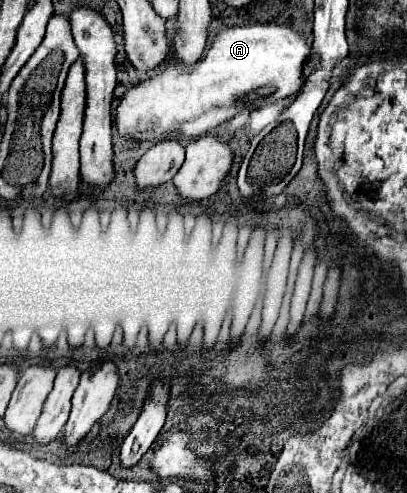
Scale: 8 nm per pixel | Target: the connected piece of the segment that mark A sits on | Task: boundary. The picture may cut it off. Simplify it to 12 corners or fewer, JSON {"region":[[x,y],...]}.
{"region":[[226,28],[130,88],[117,130],[196,139],[296,94],[312,44]]}

